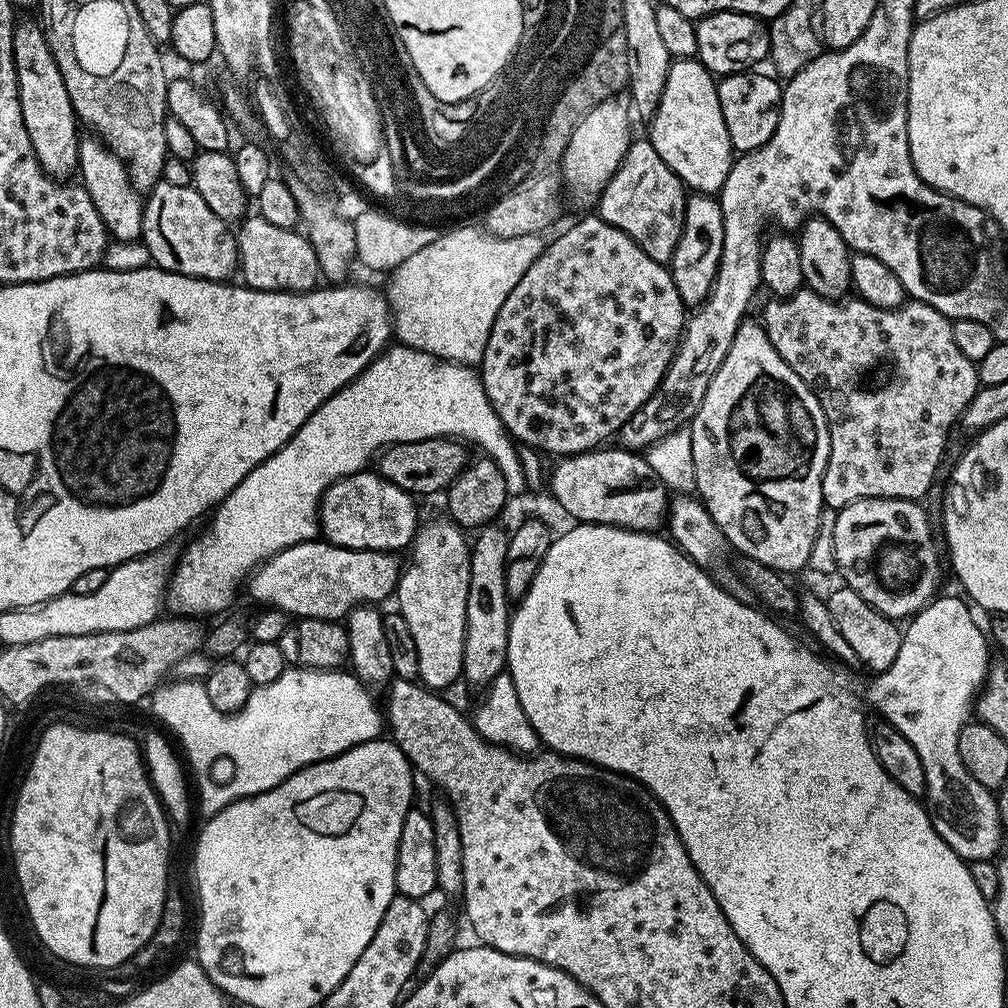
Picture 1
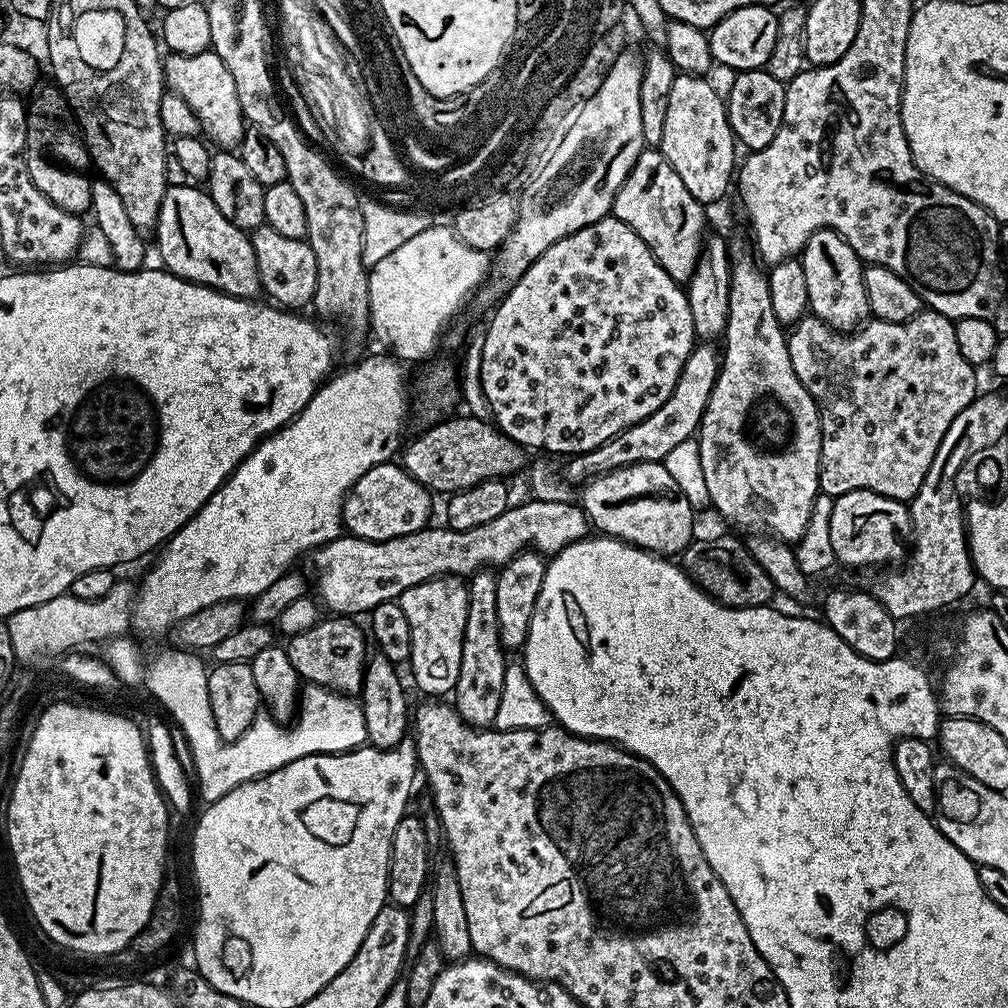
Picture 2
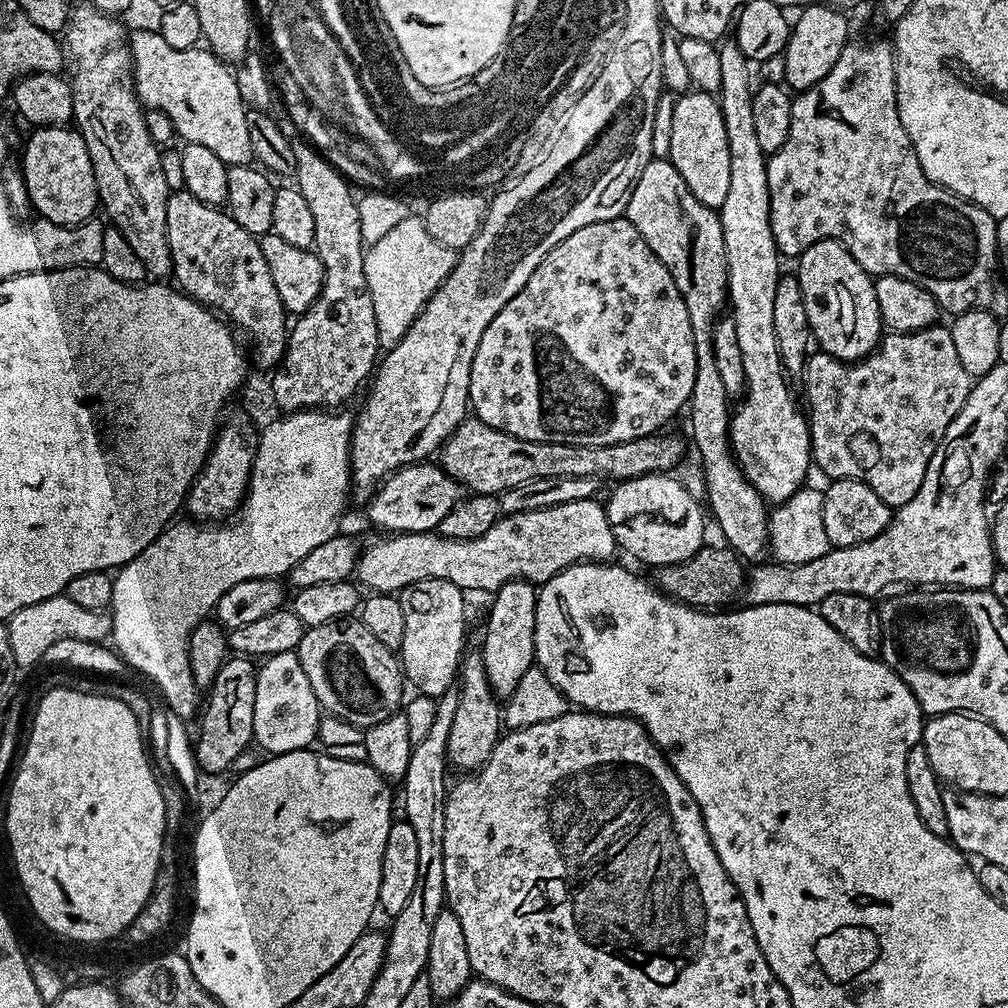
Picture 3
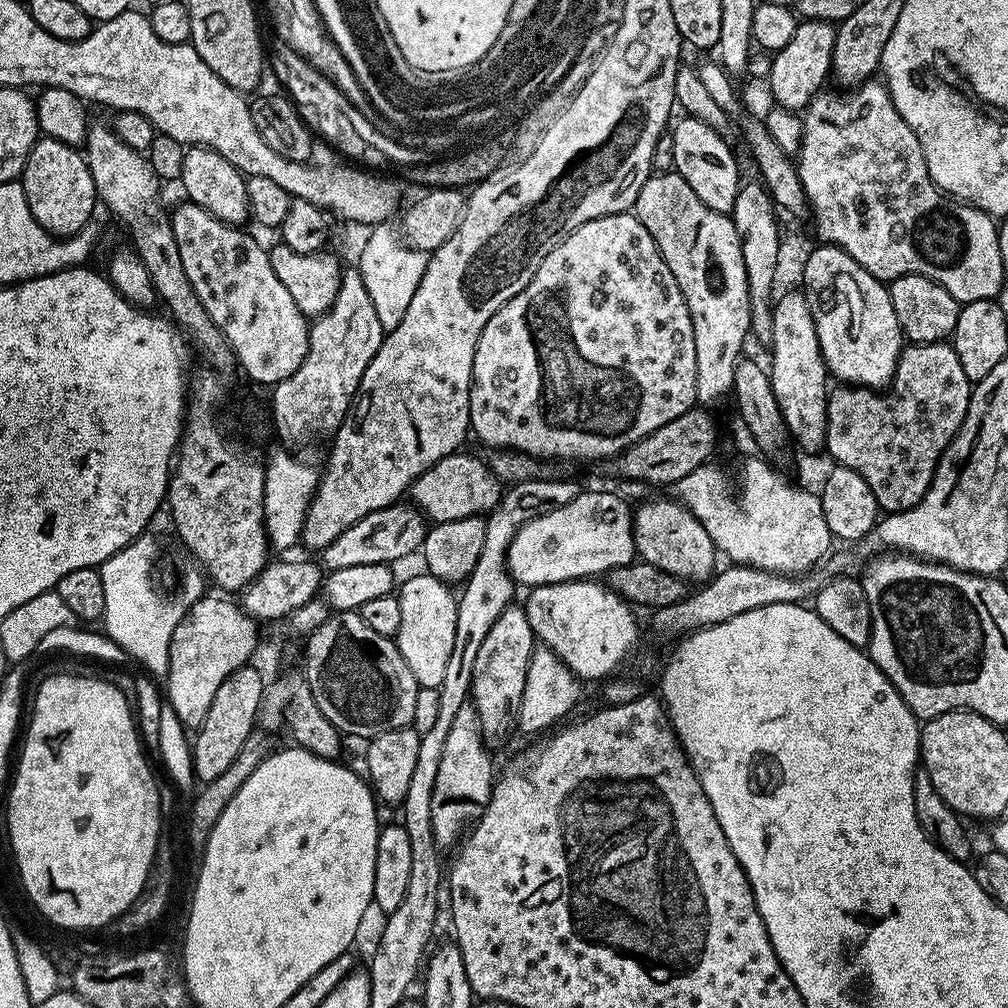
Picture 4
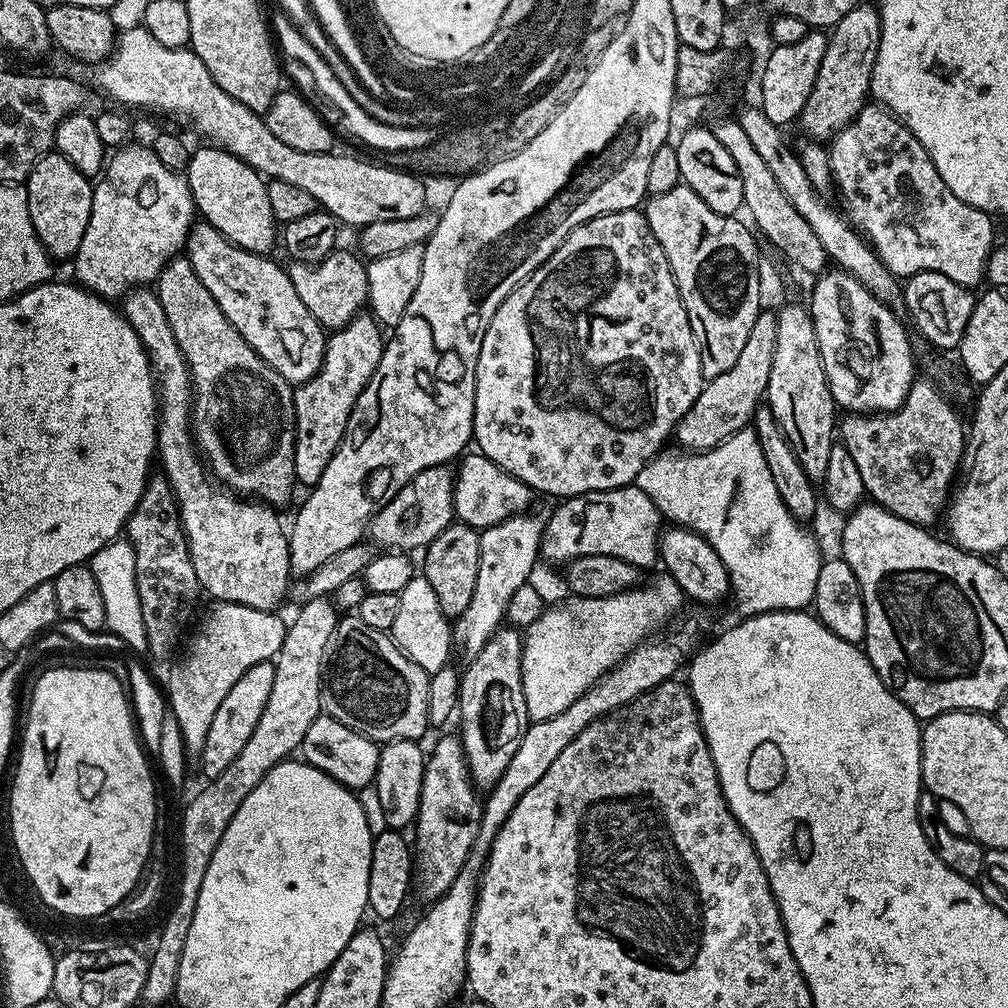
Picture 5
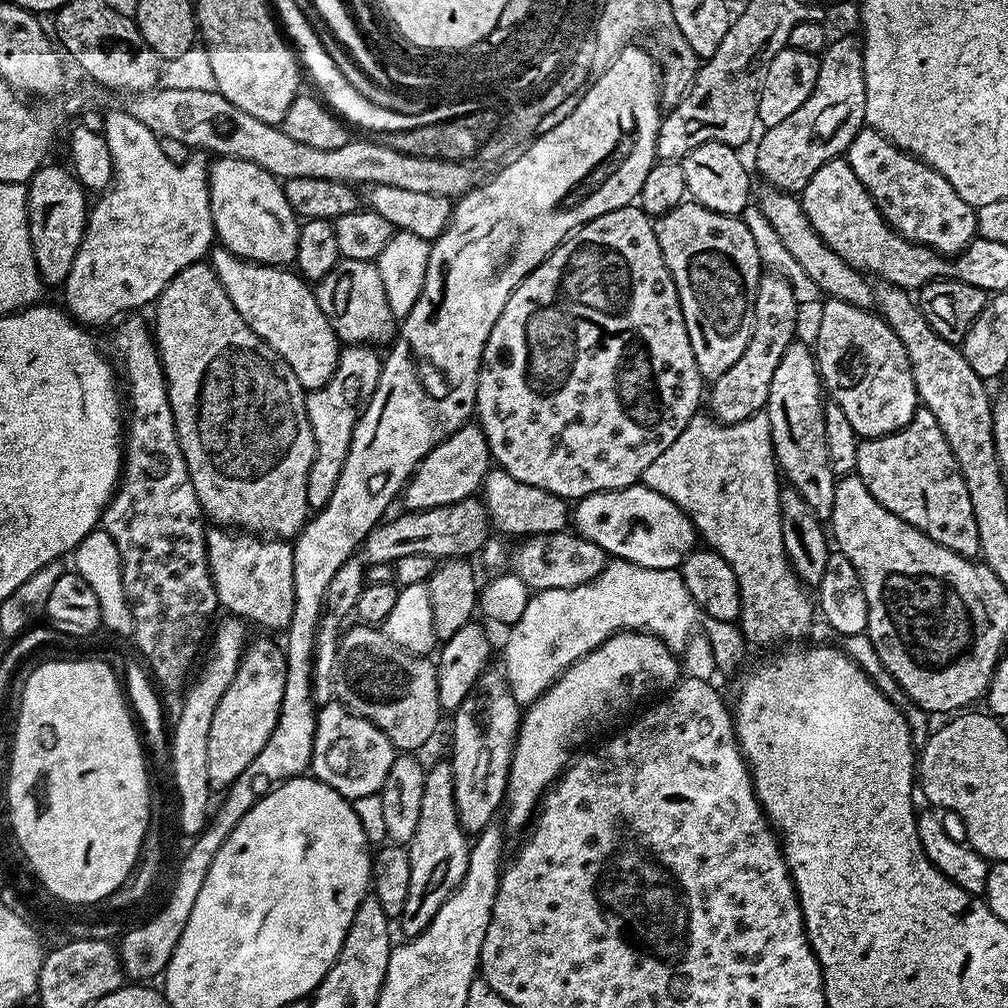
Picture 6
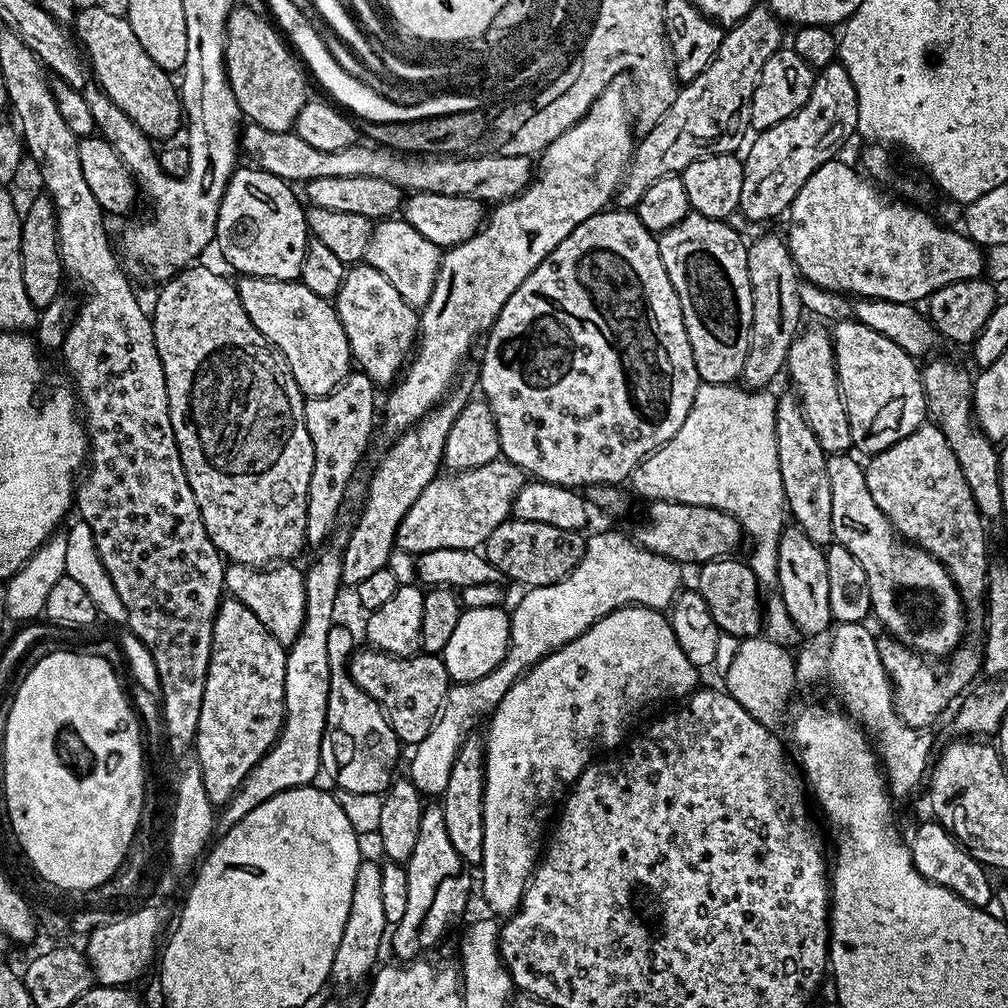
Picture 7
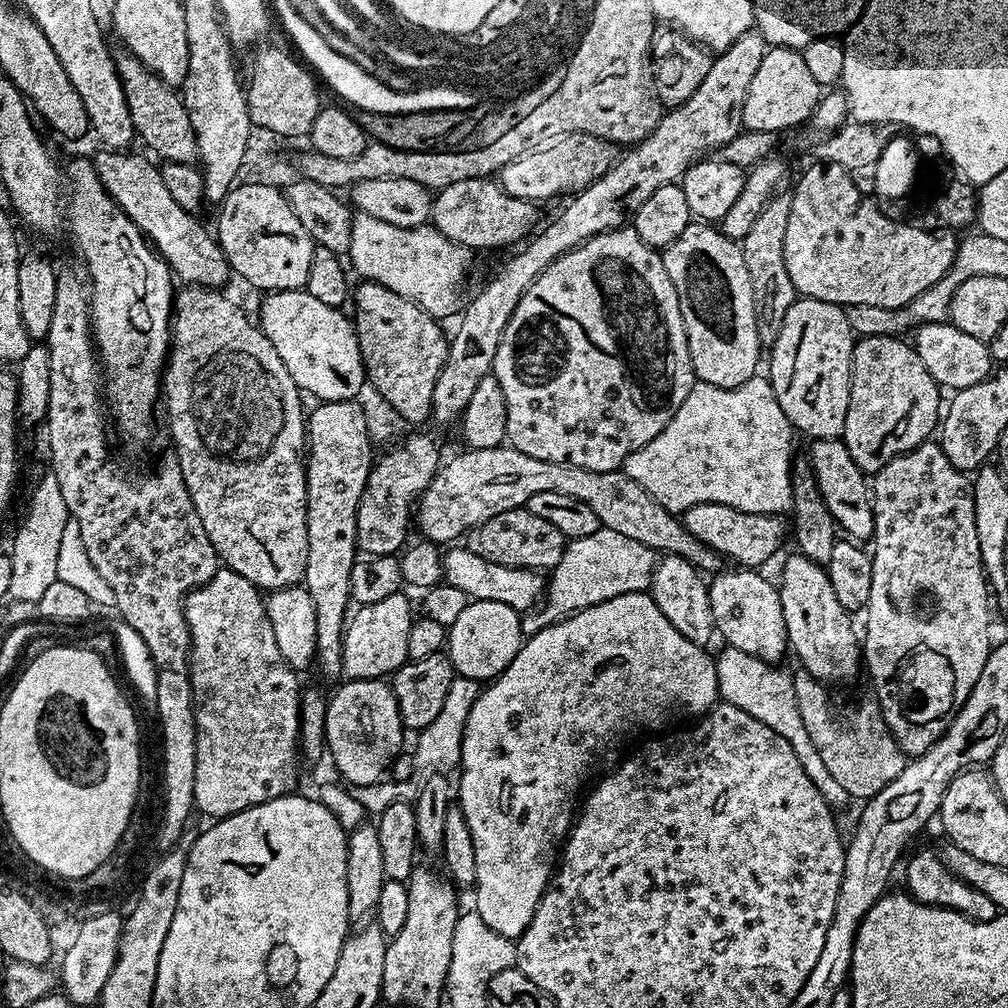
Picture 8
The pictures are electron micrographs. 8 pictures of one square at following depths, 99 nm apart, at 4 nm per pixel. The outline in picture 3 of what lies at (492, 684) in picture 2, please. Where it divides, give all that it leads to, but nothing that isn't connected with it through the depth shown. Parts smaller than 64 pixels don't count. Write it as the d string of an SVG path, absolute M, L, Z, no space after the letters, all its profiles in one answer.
M465 651L458 671L458 710L450 726L448 739L448 763L453 769L461 768L464 774L472 774L483 768L494 746L502 735L502 704L492 693L490 678L484 669L484 659L479 651Z

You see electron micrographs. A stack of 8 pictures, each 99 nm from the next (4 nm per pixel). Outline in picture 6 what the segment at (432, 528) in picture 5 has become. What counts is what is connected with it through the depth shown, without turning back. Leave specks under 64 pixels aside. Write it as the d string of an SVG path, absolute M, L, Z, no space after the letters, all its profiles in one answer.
M466 423L420 459L416 471L402 489L402 501L405 504L403 507L409 512L421 512L475 497L481 491L484 477L488 475L493 464L486 434L479 423Z

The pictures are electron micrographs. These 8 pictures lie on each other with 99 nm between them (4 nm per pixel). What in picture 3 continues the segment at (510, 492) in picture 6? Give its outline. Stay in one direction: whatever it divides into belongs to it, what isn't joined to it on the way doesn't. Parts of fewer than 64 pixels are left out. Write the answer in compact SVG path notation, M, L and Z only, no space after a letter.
M421 462L407 464L405 468L398 469L381 483L380 487L372 493L367 501L368 520L376 528L385 528L385 533L399 534L402 532L431 532L439 529L442 518L454 510L454 506L462 499L462 486L450 474L446 474L439 463Z

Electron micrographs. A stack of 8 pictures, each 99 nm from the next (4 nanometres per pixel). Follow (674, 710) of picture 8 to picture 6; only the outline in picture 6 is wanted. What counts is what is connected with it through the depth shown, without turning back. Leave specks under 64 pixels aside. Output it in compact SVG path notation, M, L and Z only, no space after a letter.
M639 630L617 632L606 643L598 645L592 652L587 652L586 655L574 661L532 704L523 709L520 717L520 731L516 734L516 749L512 752L512 768L508 772L506 812L508 808L509 826L520 828L533 819L541 803L542 794L547 793L548 789L560 779L564 769L572 763L578 750L585 747L583 744L587 742L588 736L602 731L603 728L611 729L613 727L611 724L619 716L626 715L643 696L648 696L651 692L663 693L681 679L681 676L682 664L677 653L671 652L651 632Z

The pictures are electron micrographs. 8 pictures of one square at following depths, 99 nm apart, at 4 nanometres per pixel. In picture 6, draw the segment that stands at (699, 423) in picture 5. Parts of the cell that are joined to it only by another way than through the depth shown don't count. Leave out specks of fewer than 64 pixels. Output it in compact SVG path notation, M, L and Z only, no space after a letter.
M772 270L761 275L756 287L756 300L752 304L752 337L742 350L742 358L726 370L726 374L711 381L710 391L706 396L711 415L722 424L737 424L750 418L755 412L765 411L768 407L770 382L774 382L774 370L782 362L782 354L797 339L796 323L800 320L802 305L795 300L794 290L787 278Z

